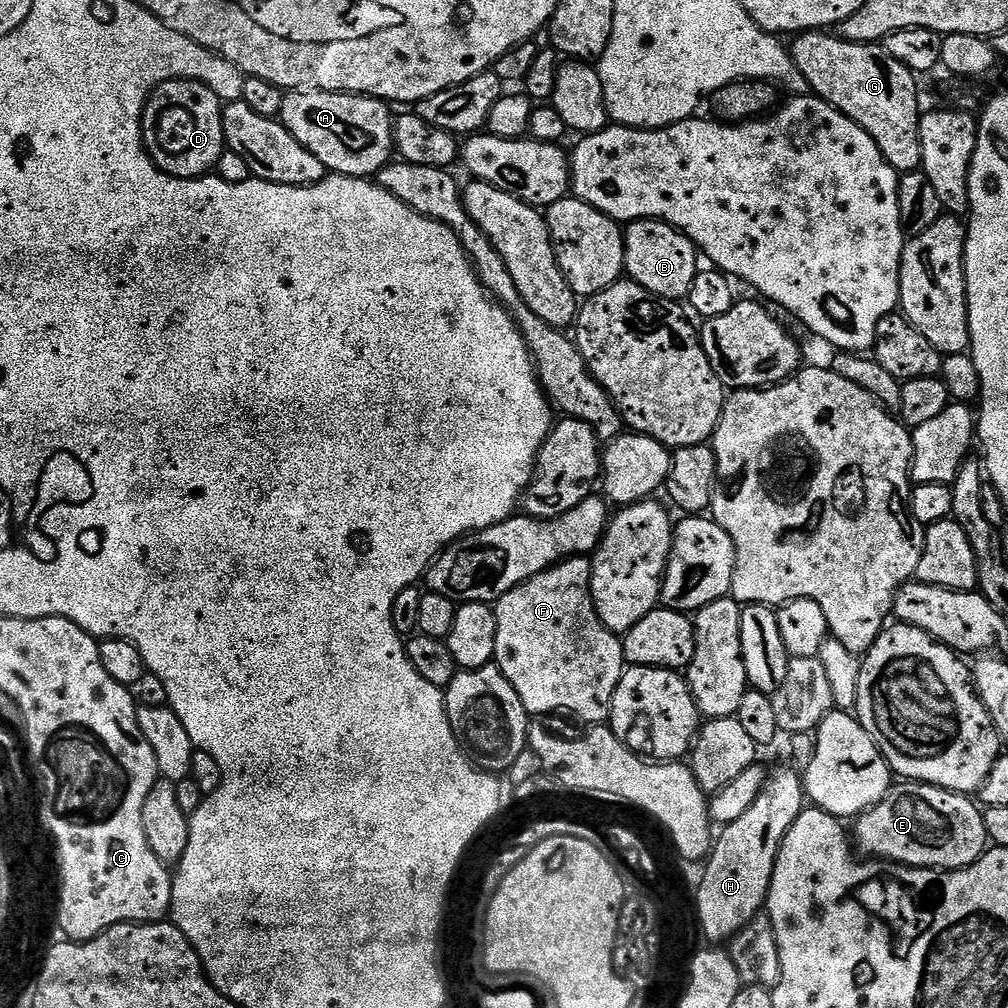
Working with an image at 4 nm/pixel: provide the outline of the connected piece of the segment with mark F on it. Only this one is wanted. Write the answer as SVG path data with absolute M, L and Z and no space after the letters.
M587 555L574 556L570 560L564 560L560 564L554 564L542 574L522 582L514 590L510 590L494 605L496 614L496 655L494 662L502 670L502 674L514 686L518 698L522 698L522 706L528 713L536 718L544 718L547 712L573 712L580 720L585 720L588 726L600 726L612 715L612 699L614 690L618 690L618 682L622 678L626 661L624 659L624 642L617 633L611 632L598 618L598 610L592 601L592 561Z

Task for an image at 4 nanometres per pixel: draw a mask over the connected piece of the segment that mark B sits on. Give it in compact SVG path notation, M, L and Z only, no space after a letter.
M634 220L623 233L624 267L630 279L663 300L683 301L698 271L698 249L691 238L662 220Z

